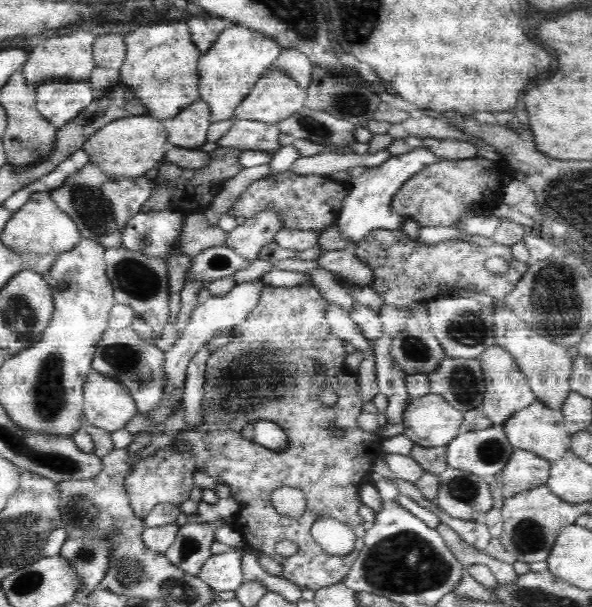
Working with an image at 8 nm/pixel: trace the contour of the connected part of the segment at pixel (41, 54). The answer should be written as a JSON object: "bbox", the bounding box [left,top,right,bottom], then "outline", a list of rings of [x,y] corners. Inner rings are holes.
{"bbox":[20,29,96,91],"outline":[[[70,29],[67,33],[50,37],[40,45],[29,49],[20,71],[26,85],[36,91],[38,87],[48,85],[48,83],[87,82],[95,69],[92,57],[92,46],[95,39],[96,37],[91,32]]]}

